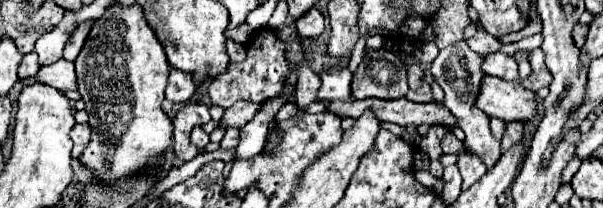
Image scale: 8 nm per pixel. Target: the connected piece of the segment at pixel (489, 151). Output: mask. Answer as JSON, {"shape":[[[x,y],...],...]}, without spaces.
{"shape":[[[460,41],[456,45],[450,45],[448,49],[440,51],[440,55],[430,65],[430,73],[432,73],[434,81],[444,91],[444,107],[448,107],[452,111],[452,115],[460,121],[462,131],[466,133],[464,149],[468,153],[472,153],[472,155],[478,155],[484,161],[484,165],[490,169],[490,167],[494,167],[496,159],[500,159],[502,151],[500,151],[500,141],[490,133],[490,125],[488,125],[490,119],[488,119],[488,115],[474,105],[476,95],[480,91],[480,81],[484,77],[482,61],[484,61],[484,55],[474,53],[466,45],[466,41]]]}

